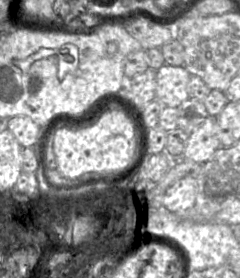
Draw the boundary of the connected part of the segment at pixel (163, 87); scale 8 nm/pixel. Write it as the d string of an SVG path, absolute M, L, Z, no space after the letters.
M163 65L156 74L156 99L164 106L178 108L189 98L187 85L190 76L184 66Z

